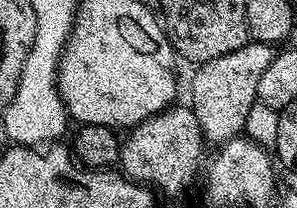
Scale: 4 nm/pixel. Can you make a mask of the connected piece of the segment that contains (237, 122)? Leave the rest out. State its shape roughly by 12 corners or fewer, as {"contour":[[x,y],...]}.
{"contour":[[264,42],[193,69],[190,105],[205,143],[244,134]]}

